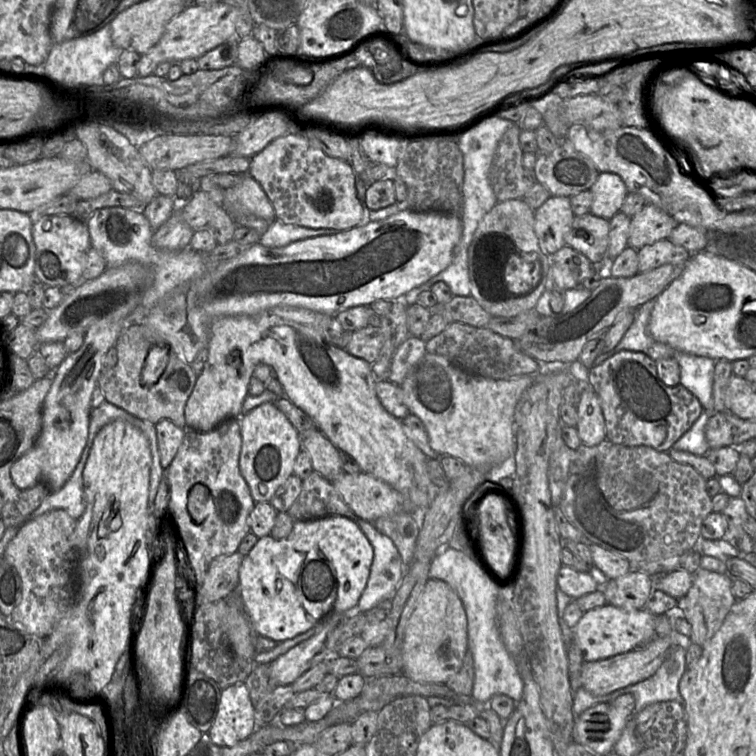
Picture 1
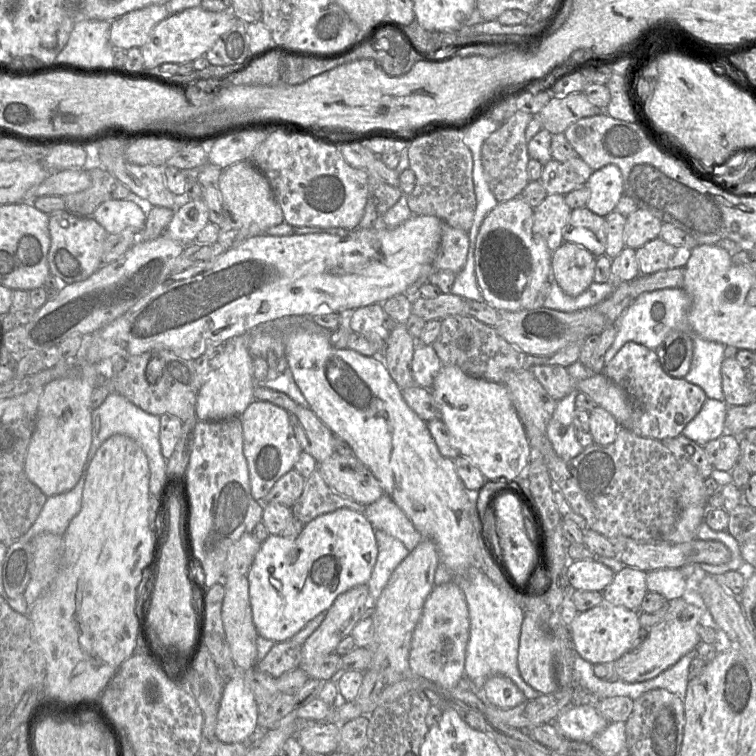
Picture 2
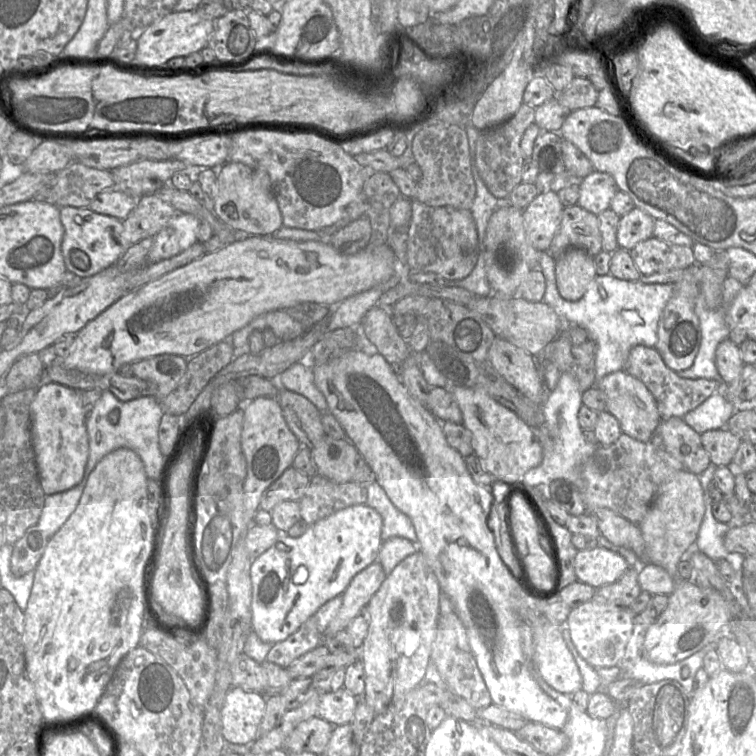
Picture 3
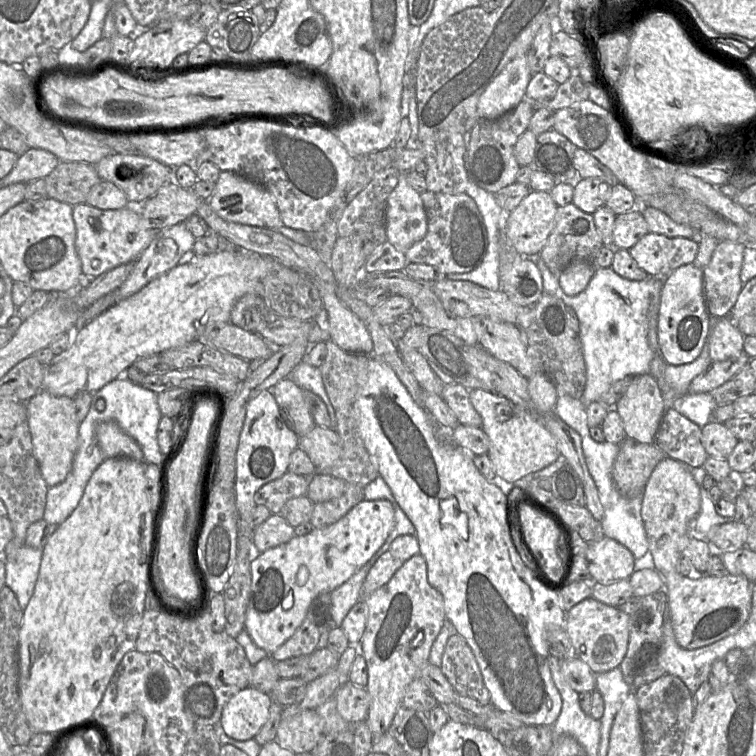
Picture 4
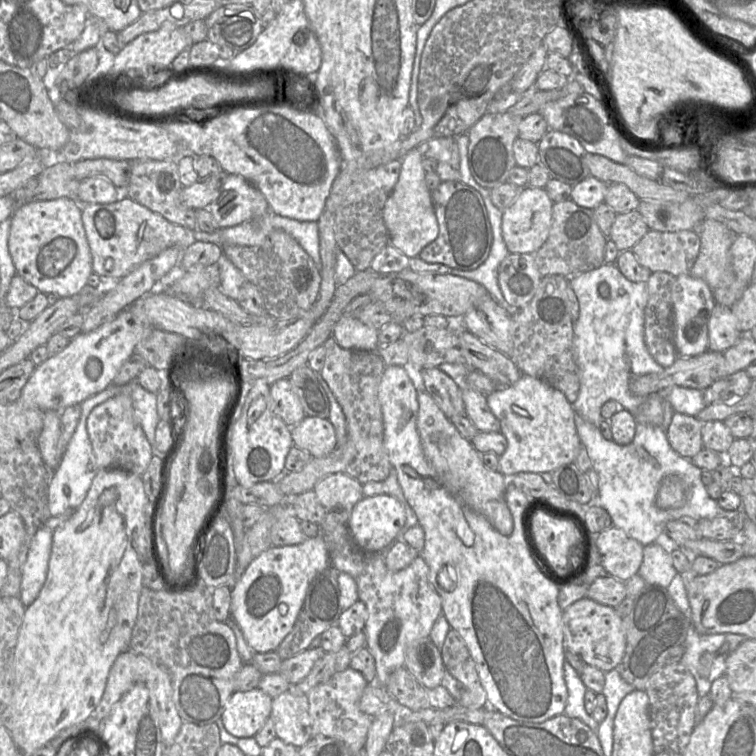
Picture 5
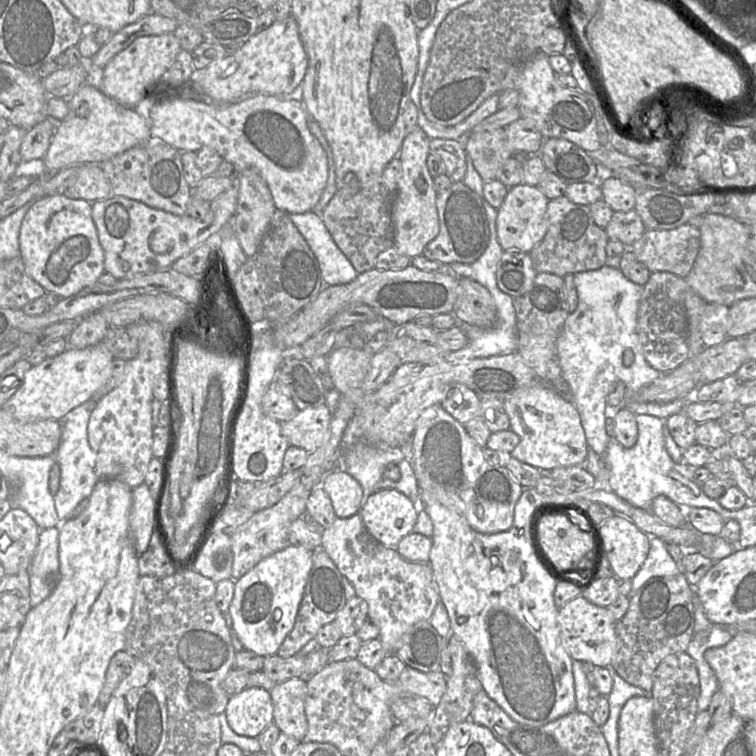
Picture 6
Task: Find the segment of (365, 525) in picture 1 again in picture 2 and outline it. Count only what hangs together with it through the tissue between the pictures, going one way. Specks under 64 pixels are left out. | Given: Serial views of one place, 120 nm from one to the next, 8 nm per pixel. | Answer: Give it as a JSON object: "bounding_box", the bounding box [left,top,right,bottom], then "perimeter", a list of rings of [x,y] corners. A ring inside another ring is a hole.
{"bounding_box":[367,529,409,604],"perimeter":[[[375,529],[378,556],[367,582],[371,604],[375,604],[395,568],[409,554],[407,547],[392,535]]]}

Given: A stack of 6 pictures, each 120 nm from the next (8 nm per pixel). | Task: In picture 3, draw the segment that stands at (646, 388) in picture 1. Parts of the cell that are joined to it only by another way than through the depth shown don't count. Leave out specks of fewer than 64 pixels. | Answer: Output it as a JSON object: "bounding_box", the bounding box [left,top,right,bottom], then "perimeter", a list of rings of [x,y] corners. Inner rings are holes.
{"bounding_box":[623,346,724,419],"perimeter":[[[634,346],[623,368],[625,372],[640,380],[655,398],[660,419],[683,417],[695,409],[714,392],[723,392],[724,383],[705,378],[686,379],[680,377],[675,371],[668,368],[655,347]]]}

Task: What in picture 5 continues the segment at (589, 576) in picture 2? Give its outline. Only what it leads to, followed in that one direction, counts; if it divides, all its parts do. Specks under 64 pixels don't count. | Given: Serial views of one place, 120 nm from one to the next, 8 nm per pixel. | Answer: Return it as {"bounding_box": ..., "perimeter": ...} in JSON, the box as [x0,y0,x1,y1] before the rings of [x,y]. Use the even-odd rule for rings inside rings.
{"bounding_box":[595,526,643,582],"perimeter":[[[614,526],[595,536],[601,564],[608,576],[626,582],[638,574],[643,560],[643,549],[638,541]]]}

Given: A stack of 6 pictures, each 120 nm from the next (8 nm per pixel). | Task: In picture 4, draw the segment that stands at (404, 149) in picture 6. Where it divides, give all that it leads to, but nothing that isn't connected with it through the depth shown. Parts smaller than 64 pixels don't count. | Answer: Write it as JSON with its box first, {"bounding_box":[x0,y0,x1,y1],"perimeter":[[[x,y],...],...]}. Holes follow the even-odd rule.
{"bounding_box":[386,172,427,253],"perimeter":[[[401,172],[386,203],[387,241],[405,253],[414,243],[422,240],[426,233],[427,215],[420,193],[408,184],[406,172]]]}

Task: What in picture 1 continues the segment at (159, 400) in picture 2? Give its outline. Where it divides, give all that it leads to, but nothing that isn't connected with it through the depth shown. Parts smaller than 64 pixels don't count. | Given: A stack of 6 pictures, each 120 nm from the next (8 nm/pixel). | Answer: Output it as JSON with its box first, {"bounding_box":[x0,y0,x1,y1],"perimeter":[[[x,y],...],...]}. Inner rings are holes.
{"bounding_box":[97,324,198,429],"perimeter":[[[128,324],[114,345],[117,350],[117,363],[113,368],[102,371],[97,386],[102,389],[107,402],[139,419],[152,424],[168,419],[179,428],[187,429],[185,406],[198,378],[191,364],[186,363],[179,352],[170,345],[168,348],[169,361],[158,381],[153,385],[142,383],[142,368],[150,349],[154,346],[166,345],[170,344],[145,324]]]}

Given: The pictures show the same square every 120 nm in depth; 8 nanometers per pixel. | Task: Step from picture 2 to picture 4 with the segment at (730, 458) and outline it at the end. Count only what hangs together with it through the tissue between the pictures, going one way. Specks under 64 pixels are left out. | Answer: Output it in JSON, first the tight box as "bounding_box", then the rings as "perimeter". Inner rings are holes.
{"bounding_box":[701,420,738,460],"perimeter":[[[711,420],[701,428],[701,442],[708,456],[727,460],[738,441],[723,423]]]}

